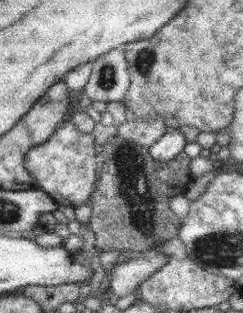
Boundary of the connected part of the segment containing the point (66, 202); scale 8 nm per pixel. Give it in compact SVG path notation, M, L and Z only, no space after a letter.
M64 121L48 138L48 141L36 145L25 155L25 168L36 178L38 188L44 191L60 206L75 208L91 204L97 181L97 154L94 150L95 137L82 133L70 121Z

